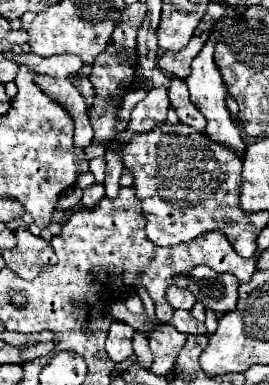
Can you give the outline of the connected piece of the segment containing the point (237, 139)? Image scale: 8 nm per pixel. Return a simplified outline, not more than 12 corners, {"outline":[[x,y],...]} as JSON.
{"outline":[[225,18],[191,64],[191,102],[207,138],[243,158],[241,130],[225,108],[227,86],[213,62]]}

